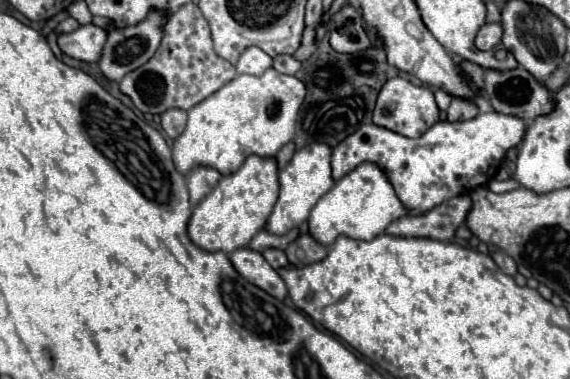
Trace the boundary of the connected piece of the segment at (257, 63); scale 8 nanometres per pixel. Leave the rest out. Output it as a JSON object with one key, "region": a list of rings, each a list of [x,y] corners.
{"region":[[[251,46],[251,48],[247,48],[243,54],[241,54],[241,58],[239,58],[239,62],[235,64],[235,68],[237,68],[237,72],[241,74],[255,74],[255,76],[259,76],[259,74],[263,74],[267,68],[271,68],[271,64],[273,64],[273,58],[269,56],[269,54],[265,54],[261,48],[257,48],[257,46]]]}

